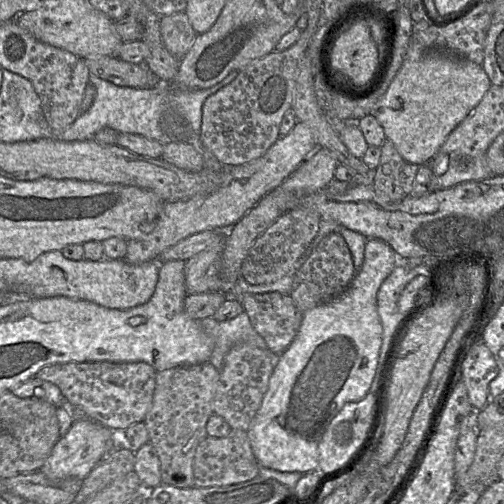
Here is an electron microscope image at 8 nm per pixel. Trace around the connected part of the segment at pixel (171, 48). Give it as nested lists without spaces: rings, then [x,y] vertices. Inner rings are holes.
[[[185,12],[161,16],[160,31],[166,50],[177,59],[187,54],[198,35]]]

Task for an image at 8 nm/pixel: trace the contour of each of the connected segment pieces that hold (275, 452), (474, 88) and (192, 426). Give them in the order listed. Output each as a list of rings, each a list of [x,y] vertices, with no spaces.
[[[366,239],[362,267],[346,290],[334,299],[305,311],[296,337],[276,359],[268,389],[247,435],[259,464],[280,471],[307,474],[319,468],[318,445],[343,406],[361,401],[370,390],[382,344],[383,328],[377,311],[377,292],[396,267],[396,252],[385,242]]]
[[[412,26],[412,37],[410,40],[410,44],[408,46],[405,59],[397,72],[396,76],[394,77],[393,81],[391,82],[390,86],[388,87],[386,93],[379,99],[379,101],[374,105],[371,109],[370,114],[373,115],[381,126],[384,129],[384,133],[386,139],[391,141],[398,153],[401,157],[405,160],[405,162],[415,164],[418,166],[426,164],[440,149],[440,147],[444,144],[447,137],[450,133],[466,118],[466,116],[479,104],[483,96],[486,92],[490,89],[491,82],[487,74],[485,73],[483,67],[478,65],[466,58],[461,56],[448,53],[448,52],[430,52],[425,47],[420,45],[417,41],[413,39],[413,26]]]
[[[210,362],[156,372],[152,405],[143,422],[149,433],[149,441],[154,446],[159,458],[162,484],[175,488],[192,488],[195,486],[193,458],[198,444],[207,436],[206,424],[212,415],[212,401],[218,383],[219,372]]]

